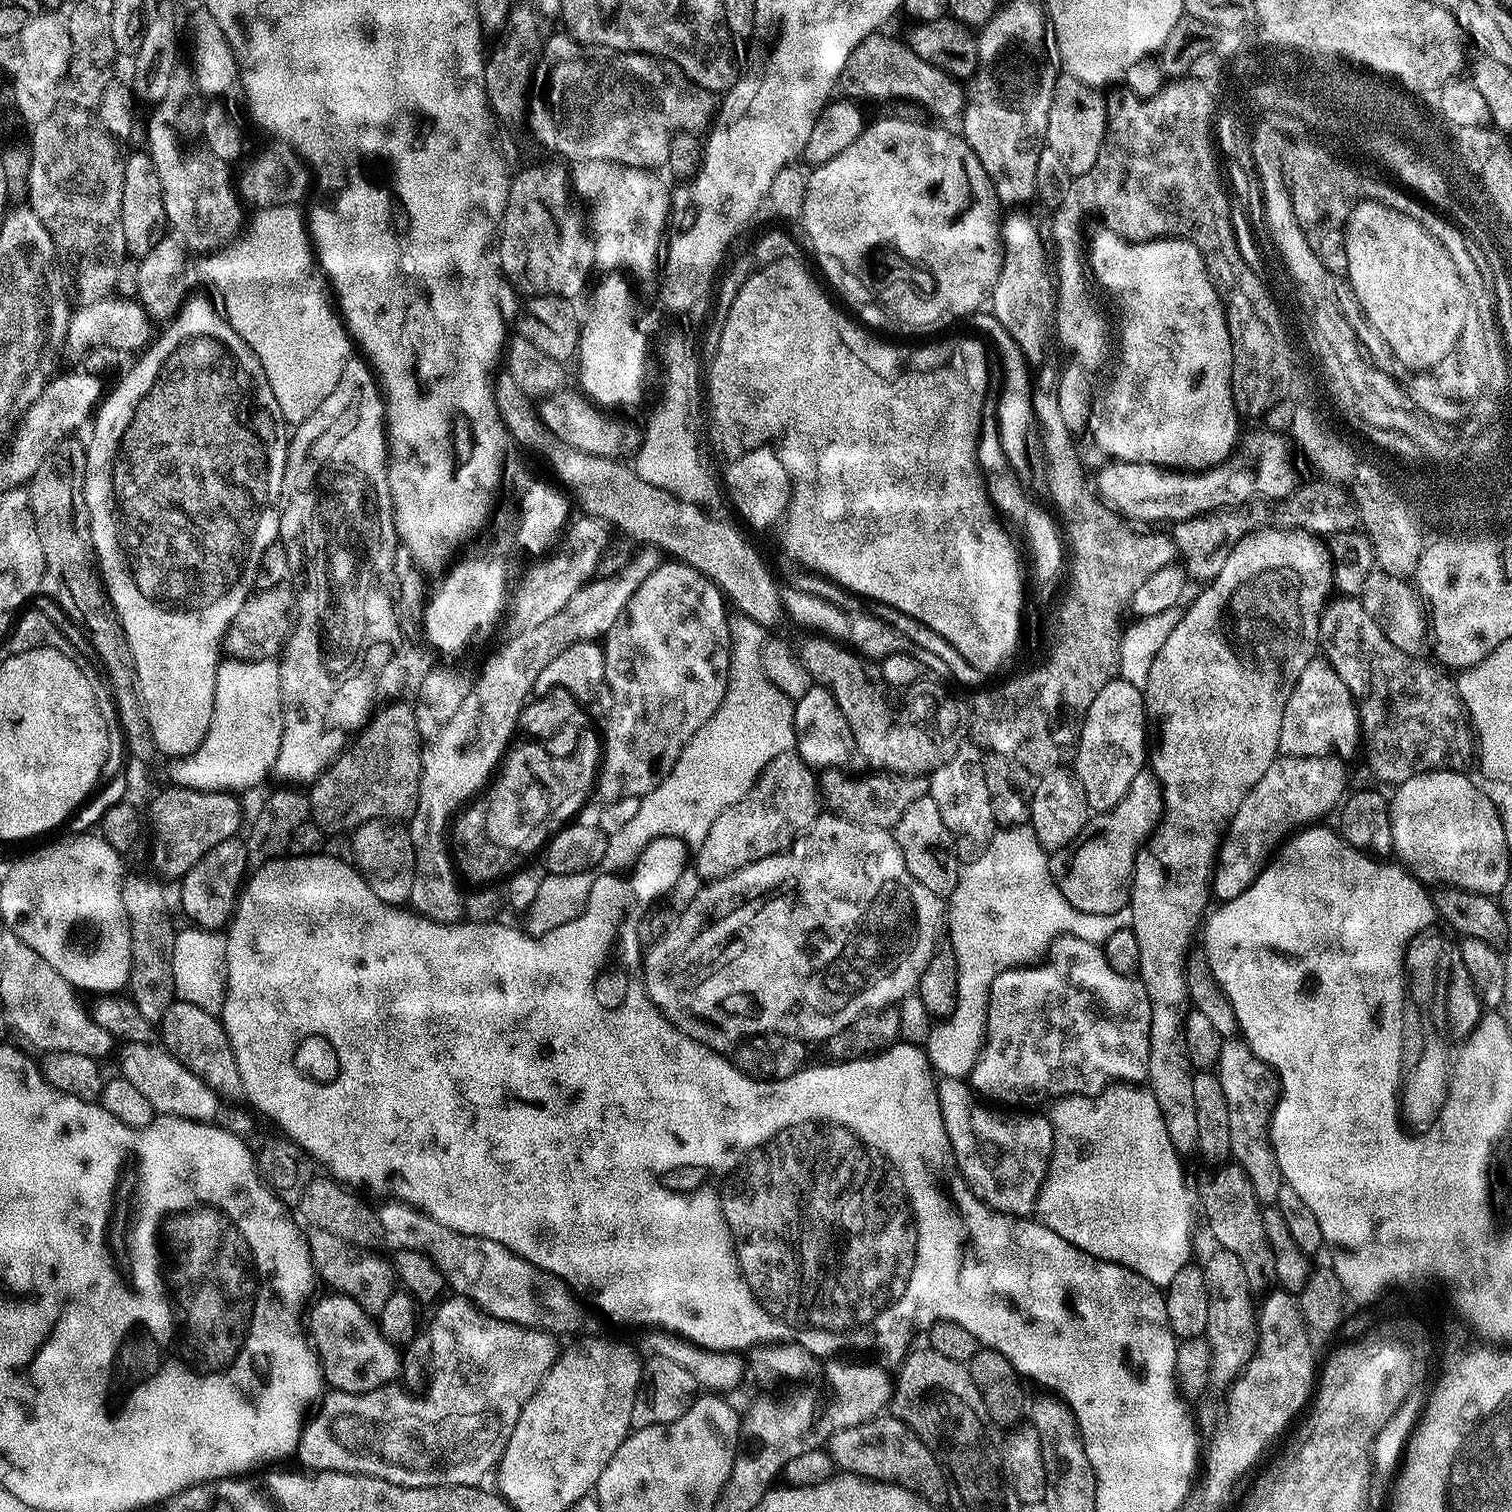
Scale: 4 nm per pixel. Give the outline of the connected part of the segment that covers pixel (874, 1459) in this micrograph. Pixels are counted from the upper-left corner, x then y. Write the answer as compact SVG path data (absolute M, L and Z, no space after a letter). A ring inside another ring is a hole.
M881 1414L875 1420L867 1420L858 1426L833 1431L828 1437L826 1451L832 1456L832 1461L853 1476L862 1476L865 1480L881 1480L884 1484L897 1484L900 1488L910 1490L915 1496L920 1496L930 1504L937 1506L945 1503L948 1495L948 1484L943 1468L927 1443L920 1440L908 1429L901 1420L891 1414Z

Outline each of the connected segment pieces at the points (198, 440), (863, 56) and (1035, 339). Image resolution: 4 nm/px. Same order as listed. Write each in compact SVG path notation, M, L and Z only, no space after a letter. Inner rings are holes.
M189 295L180 307L179 315L165 328L168 329L161 336L159 333L139 353L140 361L129 370L124 384L113 390L112 404L104 402L95 409L94 419L90 424L92 437L86 440L84 454L84 493L100 578L104 581L104 591L112 599L114 610L122 622L122 630L130 642L130 654L134 654L136 683L140 690L140 700L144 704L144 713L151 726L152 741L161 753L184 754L203 737L207 729L208 718L212 714L216 669L222 660L224 636L238 610L242 610L254 591L256 571L260 568L262 554L277 543L280 535L280 510L286 496L284 471L290 428L284 422L278 398L274 398L274 390L270 390L270 382L266 378L266 370L262 370L262 362L258 362L254 350L250 350L250 346L246 346L246 342L242 342L240 335L228 325L217 305L215 308L204 296ZM248 440L258 440L260 458L252 458L252 454L250 458L246 458Z
M883 31L872 32L854 46L842 75L845 81L848 79L849 86L872 100L921 100L944 120L963 117L966 111L965 85L920 58L903 39L895 40L884 35Z
M1016 212L1008 222L1005 221L1002 243L1005 247L1004 266L998 282L992 288L990 311L1010 332L1029 365L1036 366L1044 360L1044 318L1050 314L1050 266L1044 262L1044 244L1040 241L1040 232L1035 222L1024 212Z

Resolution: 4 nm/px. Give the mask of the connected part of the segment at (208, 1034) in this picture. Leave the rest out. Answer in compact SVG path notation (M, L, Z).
M175 999L166 1010L166 1014L162 1014L158 1036L161 1041L164 1039L162 1044L166 1051L186 1070L197 1075L219 1097L241 1095L238 1062L234 1062L234 1052L219 1015L202 1006L194 1006L194 1002Z

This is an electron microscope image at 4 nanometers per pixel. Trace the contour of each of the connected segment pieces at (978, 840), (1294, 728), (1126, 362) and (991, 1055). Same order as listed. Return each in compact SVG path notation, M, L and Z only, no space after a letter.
M970 740L961 741L954 758L936 768L929 777L929 795L934 798L942 820L954 837L954 851L961 861L967 862L983 854L996 831L981 749Z
M1314 658L1298 674L1294 690L1282 710L1282 730L1280 731L1279 751L1285 756L1323 756L1331 753L1340 758L1352 756L1356 747L1361 747L1360 714L1356 702L1342 678L1323 658Z
M1100 226L1100 229L1093 234L1092 241L1089 244L1087 241L1086 264L1090 269L1091 279L1095 283L1097 280L1102 287L1108 288L1117 310L1120 311L1120 361L1116 364L1116 373L1113 374L1112 381L1101 392L1099 389L1093 395L1092 412L1088 416L1087 431L1092 432L1093 442L1113 461L1143 462L1165 470L1203 470L1223 463L1233 455L1234 449L1241 439L1239 424L1241 421L1238 419L1235 402L1232 400L1231 343L1224 317L1224 304L1220 300L1220 295L1216 293L1212 279L1208 277L1208 271L1204 268L1202 254L1196 249L1195 244L1191 244L1188 240L1171 238L1133 242L1125 240L1120 233L1113 232L1107 226Z
M1059 936L1053 944L1048 947L1046 955L1039 962L1031 966L1021 966L1018 968L1008 968L1000 977L992 984L992 993L988 996L988 1026L984 1029L984 1044L980 1047L978 1058L972 1067L972 1074L970 1077L970 1087L977 1097L983 1098L988 1102L995 1102L1000 1106L1028 1106L1031 1100L1044 1100L1047 1096L1049 1098L1061 1098L1063 1096L1097 1096L1103 1092L1105 1088L1109 1087L1113 1082L1127 1082L1133 1086L1140 1086L1148 1079L1148 1059L1150 1058L1150 998L1146 994L1146 986L1135 975L1123 976L1118 974L1118 970L1113 970L1110 962L1106 962L1104 957L1103 947L1099 944L1091 944L1077 936Z

